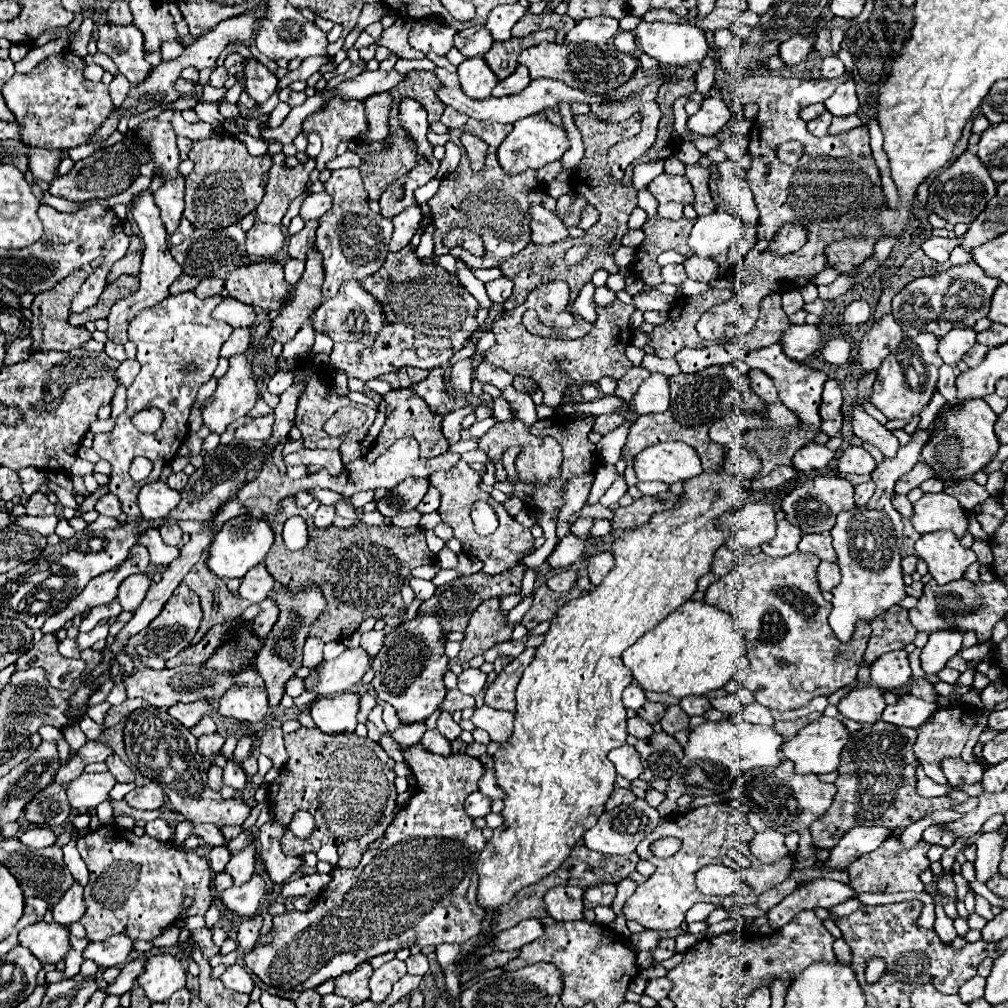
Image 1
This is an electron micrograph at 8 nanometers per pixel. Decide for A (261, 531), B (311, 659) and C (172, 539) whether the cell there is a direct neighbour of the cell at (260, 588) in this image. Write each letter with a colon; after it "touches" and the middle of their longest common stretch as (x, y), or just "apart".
A: touches (250, 569)
B: apart
C: apart

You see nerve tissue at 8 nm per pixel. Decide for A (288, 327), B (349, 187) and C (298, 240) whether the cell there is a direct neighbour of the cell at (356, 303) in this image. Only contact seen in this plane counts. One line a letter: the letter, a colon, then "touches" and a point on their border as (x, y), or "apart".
A: touches (314, 310)
B: touches (339, 287)
C: apart

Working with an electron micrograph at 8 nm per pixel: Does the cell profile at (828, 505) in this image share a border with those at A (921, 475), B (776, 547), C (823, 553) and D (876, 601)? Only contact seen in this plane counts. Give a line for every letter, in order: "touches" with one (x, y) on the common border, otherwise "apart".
A: apart
B: touches (794, 525)
C: touches (816, 533)
D: touches (838, 513)

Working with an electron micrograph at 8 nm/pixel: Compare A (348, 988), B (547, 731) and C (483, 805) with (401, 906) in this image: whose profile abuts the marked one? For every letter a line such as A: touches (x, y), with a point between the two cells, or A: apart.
A: touches (352, 970)
B: touches (477, 881)
C: touches (464, 802)

